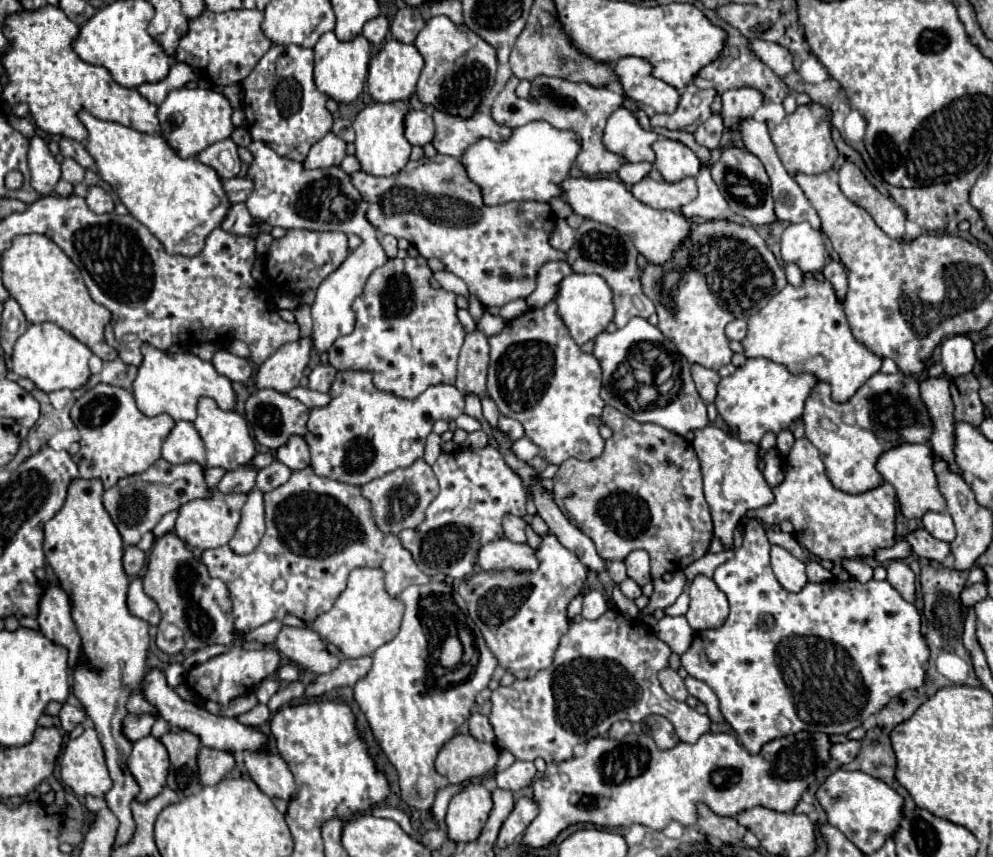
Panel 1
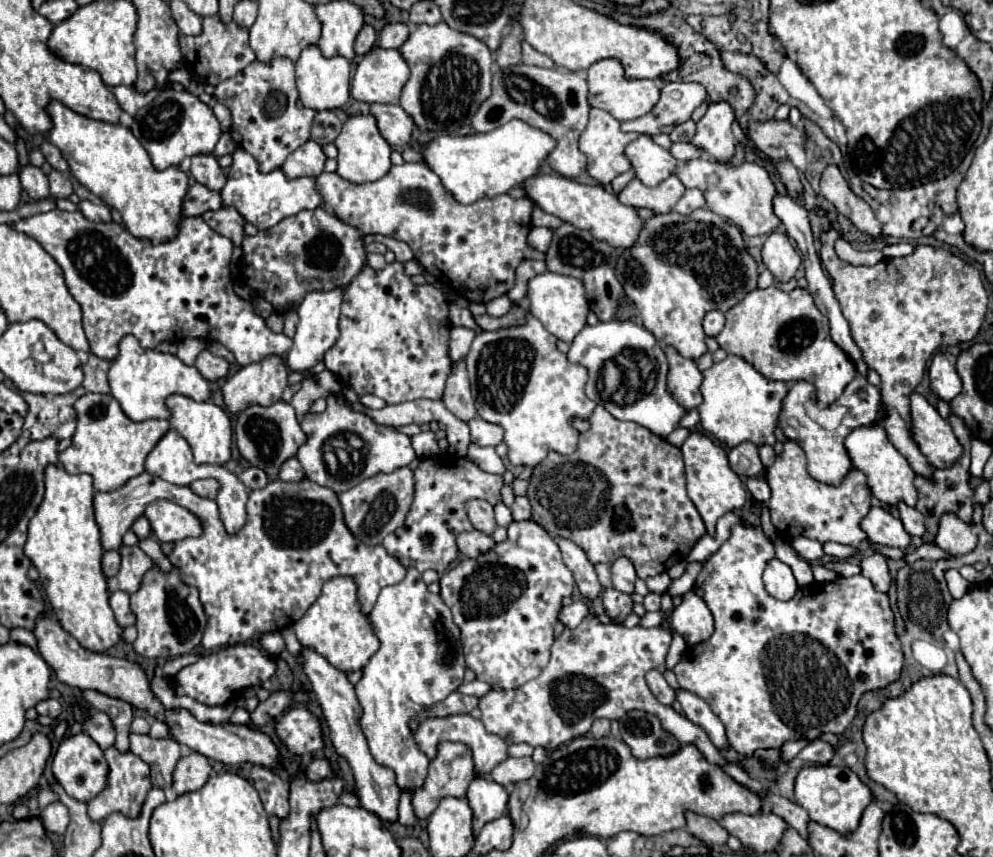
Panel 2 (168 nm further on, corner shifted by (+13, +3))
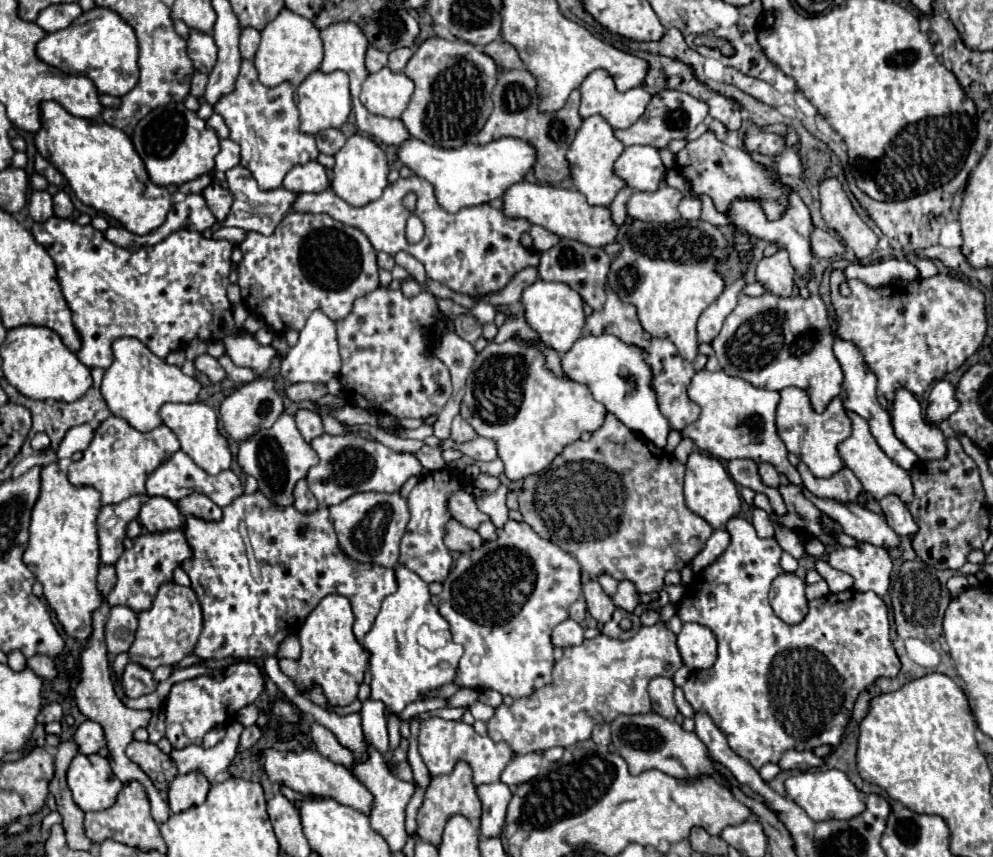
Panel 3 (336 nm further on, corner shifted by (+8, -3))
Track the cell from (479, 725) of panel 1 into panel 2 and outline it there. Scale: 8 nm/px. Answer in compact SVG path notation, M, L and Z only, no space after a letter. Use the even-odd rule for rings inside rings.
M459 714L459 716L447 716L447 718L427 718L419 730L415 732L415 742L419 746L419 750L423 754L427 754L429 760L433 760L437 756L437 744L445 742L445 740L451 740L451 742L463 742L471 748L473 752L473 762L475 762L475 774L481 776L481 774L491 774L491 770L501 764L505 758L507 758L507 744L503 738L495 736L495 734L489 734L483 726L481 720L475 720L471 718L469 714Z

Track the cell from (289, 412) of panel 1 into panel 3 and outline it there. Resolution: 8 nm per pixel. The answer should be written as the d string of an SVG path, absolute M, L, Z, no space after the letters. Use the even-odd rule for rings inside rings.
M284 412L272 428L262 428L248 440L240 442L238 464L248 476L254 476L258 480L258 488L262 494L266 494L278 506L288 506L294 502L292 498L294 484L306 476L310 466L318 464L318 456L314 448L298 432L294 416Z

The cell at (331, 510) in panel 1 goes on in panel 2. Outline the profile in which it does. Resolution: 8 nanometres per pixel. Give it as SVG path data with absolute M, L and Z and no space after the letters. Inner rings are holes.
M143 472L131 478L127 484L123 484L119 490L95 494L93 506L95 506L95 520L101 530L103 550L119 550L123 534L143 514L145 506L161 498L187 508L201 520L203 526L203 534L199 538L185 538L183 542L177 544L177 550L169 556L171 564L181 572L181 580L199 590L199 598L207 614L207 628L201 640L203 650L215 650L219 646L233 646L249 640L255 642L267 632L281 632L283 628L293 626L321 594L323 582L333 576L349 576L355 580L355 584L359 586L357 600L363 606L361 612L369 614L371 608L375 606L381 588L401 582L407 572L399 560L387 554L383 546L363 546L363 542L359 542L347 530L347 526L343 526L343 512L337 494L307 478L295 484L275 480L269 482L265 488L251 490L247 500L247 522L243 530L239 530L237 534L229 534L219 518L219 506L215 500L199 498L187 486L175 486Z

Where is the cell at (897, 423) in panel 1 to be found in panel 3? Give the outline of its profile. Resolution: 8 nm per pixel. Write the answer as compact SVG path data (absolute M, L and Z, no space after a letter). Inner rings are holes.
M784 388L780 390L776 428L788 452L794 452L816 478L830 478L836 472L840 472L840 468L844 468L844 462L838 454L838 444L852 434L852 420L848 418L844 408L844 396L834 398L824 412L818 413L814 412L812 402L804 390Z

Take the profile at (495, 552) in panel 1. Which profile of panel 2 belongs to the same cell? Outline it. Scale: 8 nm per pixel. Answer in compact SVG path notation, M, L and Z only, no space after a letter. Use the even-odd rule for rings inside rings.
M479 530L461 532L461 534L457 536L457 548L459 548L459 552L461 552L463 556L467 556L467 558L477 558L479 554L491 550L491 546L495 546L495 542L493 542L487 534L483 534L483 532L479 532Z

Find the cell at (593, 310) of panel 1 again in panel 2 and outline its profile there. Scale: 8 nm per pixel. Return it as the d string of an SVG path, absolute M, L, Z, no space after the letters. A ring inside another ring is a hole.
M543 272L543 274L537 274L535 278L531 278L527 288L529 288L527 290L529 314L533 314L545 326L545 330L551 332L555 338L571 344L575 334L579 334L579 330L583 330L583 326L587 324L589 306L587 306L587 298L583 294L583 284L571 276Z

